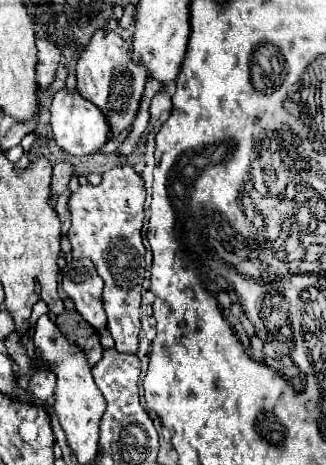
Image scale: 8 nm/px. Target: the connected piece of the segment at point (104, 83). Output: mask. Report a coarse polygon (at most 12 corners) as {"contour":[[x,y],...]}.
{"contour":[[99,29],[77,89],[111,137],[133,123],[147,79],[121,35]]}

